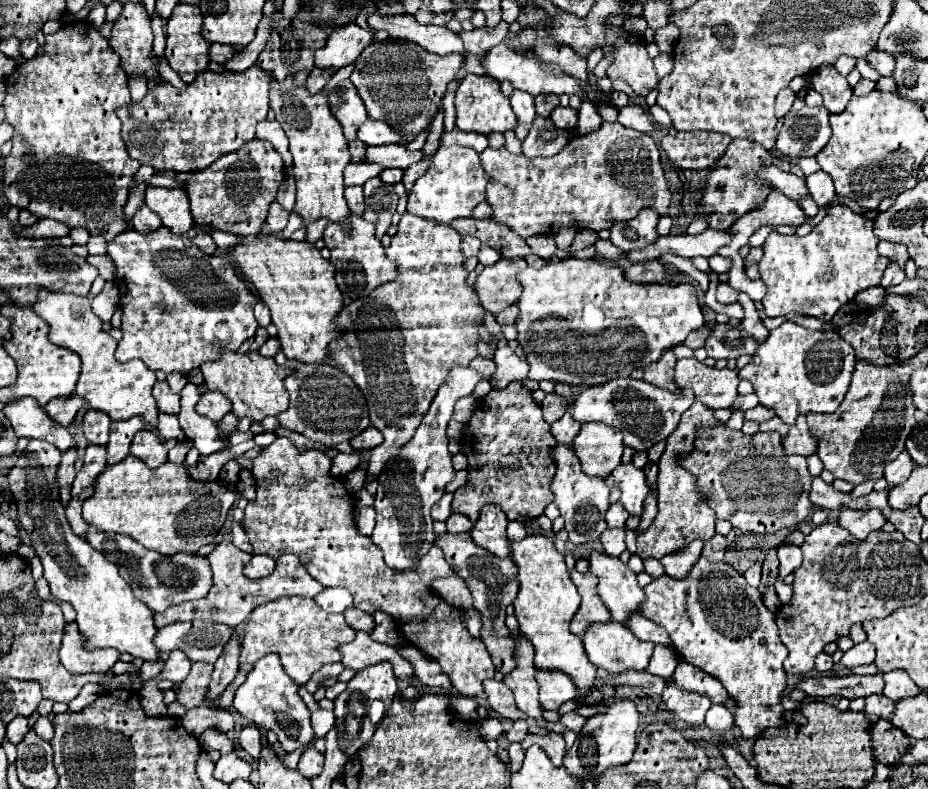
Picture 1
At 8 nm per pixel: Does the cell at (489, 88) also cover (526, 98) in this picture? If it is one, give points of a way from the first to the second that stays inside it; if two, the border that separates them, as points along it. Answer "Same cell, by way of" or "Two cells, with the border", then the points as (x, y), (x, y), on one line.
Two cells, with the border (510, 98), (512, 109), (514, 110), (514, 113), (516, 113), (516, 115), (518, 116), (518, 124), (516, 125), (516, 128), (513, 130), (513, 132)

